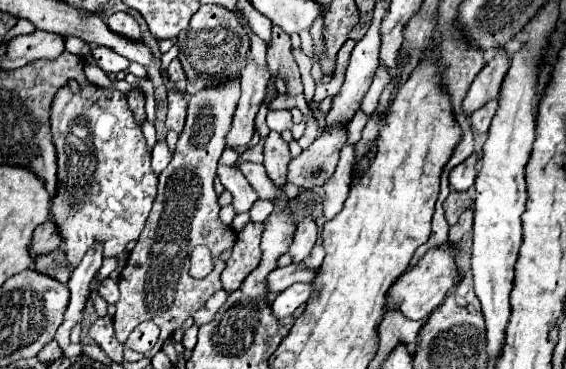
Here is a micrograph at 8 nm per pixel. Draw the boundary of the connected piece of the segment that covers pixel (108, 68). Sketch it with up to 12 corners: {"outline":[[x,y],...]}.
{"outline":[[93,48],[101,70],[123,72],[129,60],[111,48]]}

